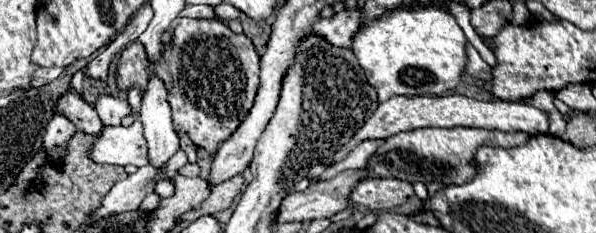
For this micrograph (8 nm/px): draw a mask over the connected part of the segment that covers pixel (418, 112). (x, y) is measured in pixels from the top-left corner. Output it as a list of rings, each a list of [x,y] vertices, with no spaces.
[[[453,94],[453,96],[393,96],[385,102],[381,102],[379,108],[373,112],[373,116],[365,122],[365,126],[343,148],[339,148],[327,162],[329,164],[341,162],[363,140],[385,140],[399,132],[419,130],[419,128],[457,128],[457,126],[501,130],[501,132],[525,132],[525,134],[533,136],[533,134],[545,134],[549,128],[549,122],[547,122],[545,112],[541,112],[535,106],[521,104],[521,102],[503,102],[503,100],[479,102],[479,100],[465,98],[461,94]]]

